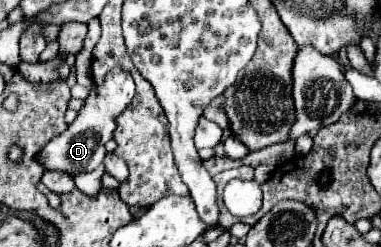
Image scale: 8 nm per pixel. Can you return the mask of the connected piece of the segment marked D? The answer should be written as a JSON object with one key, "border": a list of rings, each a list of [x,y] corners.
{"border":[[[113,68],[111,72],[105,74],[103,84],[99,84],[99,86],[95,84],[91,88],[91,92],[85,98],[85,104],[79,110],[75,122],[69,124],[69,128],[63,134],[55,136],[39,152],[37,160],[49,170],[63,170],[63,172],[69,172],[69,174],[95,170],[107,154],[105,144],[113,138],[115,116],[119,116],[127,108],[127,104],[133,100],[133,96],[135,96],[135,82],[133,82],[131,74],[125,72],[123,68]]]}

